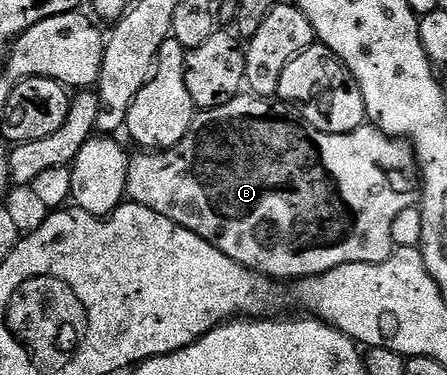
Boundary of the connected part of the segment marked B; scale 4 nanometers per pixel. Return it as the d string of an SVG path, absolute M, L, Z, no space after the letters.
M240 94L221 106L200 111L191 123L190 132L177 146L162 150L139 150L136 156L134 154L130 157L126 195L136 204L149 206L149 210L157 210L157 214L165 214L165 218L177 222L177 226L193 230L193 234L205 238L205 242L217 246L217 250L250 272L258 272L260 276L274 278L279 282L294 282L304 276L320 276L322 272L342 264L385 262L385 258L389 258L396 247L393 240L394 219L406 208L416 207L417 193L421 188L421 173L411 145L386 136L374 126L364 126L349 134L319 132L298 119L291 120L290 114L282 107L286 108L282 103L272 102L262 96Z

